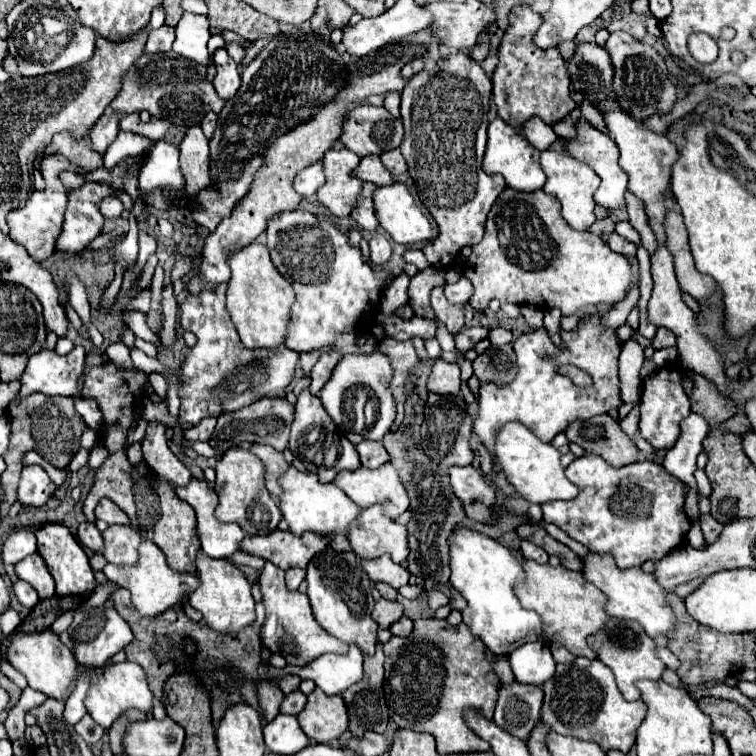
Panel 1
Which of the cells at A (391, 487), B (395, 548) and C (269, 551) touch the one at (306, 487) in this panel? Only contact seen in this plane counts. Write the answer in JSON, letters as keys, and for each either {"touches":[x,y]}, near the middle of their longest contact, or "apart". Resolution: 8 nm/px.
{"A":{"touches":[347,495]},"B":{"touches":[352,522]},"C":{"touches":[311,531]}}

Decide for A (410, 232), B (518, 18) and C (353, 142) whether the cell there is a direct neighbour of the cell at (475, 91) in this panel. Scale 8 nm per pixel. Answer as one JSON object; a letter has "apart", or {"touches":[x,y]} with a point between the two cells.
{"A":{"touches":[432,219]},"B":{"touches":[491,89]},"C":{"touches":[403,132]}}

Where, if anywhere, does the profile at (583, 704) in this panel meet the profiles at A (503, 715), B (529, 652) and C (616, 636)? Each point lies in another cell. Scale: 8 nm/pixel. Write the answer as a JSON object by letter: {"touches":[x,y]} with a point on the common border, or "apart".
{"A":{"touches":[541,703]},"B":{"touches":[552,676]},"C":{"touches":[615,681]}}

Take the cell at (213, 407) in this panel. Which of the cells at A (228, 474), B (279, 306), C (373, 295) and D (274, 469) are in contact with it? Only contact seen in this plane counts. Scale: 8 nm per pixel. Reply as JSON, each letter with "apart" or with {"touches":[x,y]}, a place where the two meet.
{"A":"apart","B":{"touches":[236,328]},"C":{"touches":[291,347]},"D":"apart"}

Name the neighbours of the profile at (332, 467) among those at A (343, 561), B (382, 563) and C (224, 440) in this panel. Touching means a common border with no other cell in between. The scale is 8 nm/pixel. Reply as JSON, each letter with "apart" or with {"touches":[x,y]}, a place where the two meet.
{"A":"apart","B":"apart","C":{"touches":[290,425]}}

